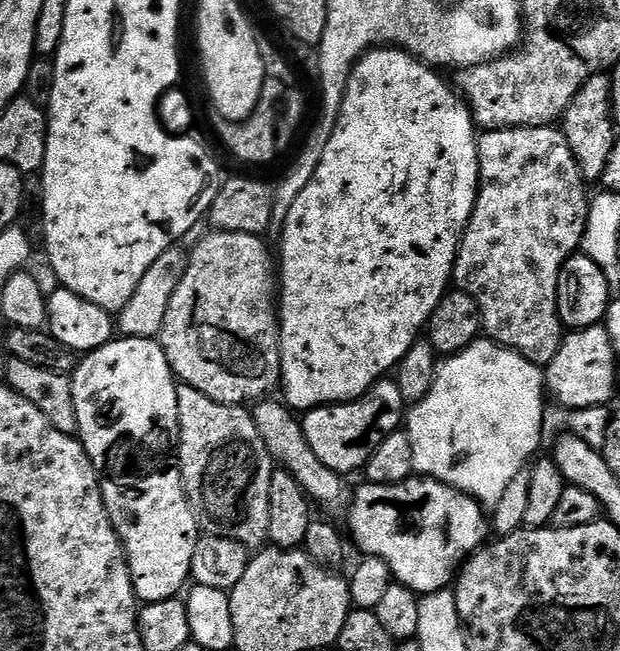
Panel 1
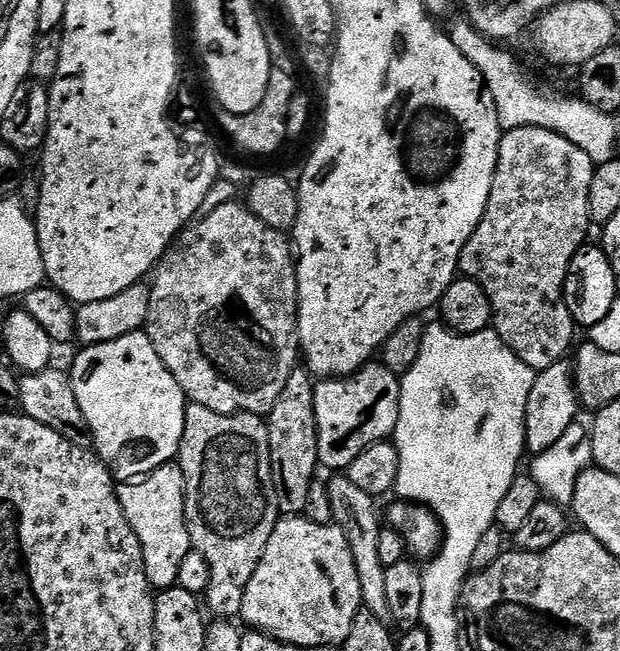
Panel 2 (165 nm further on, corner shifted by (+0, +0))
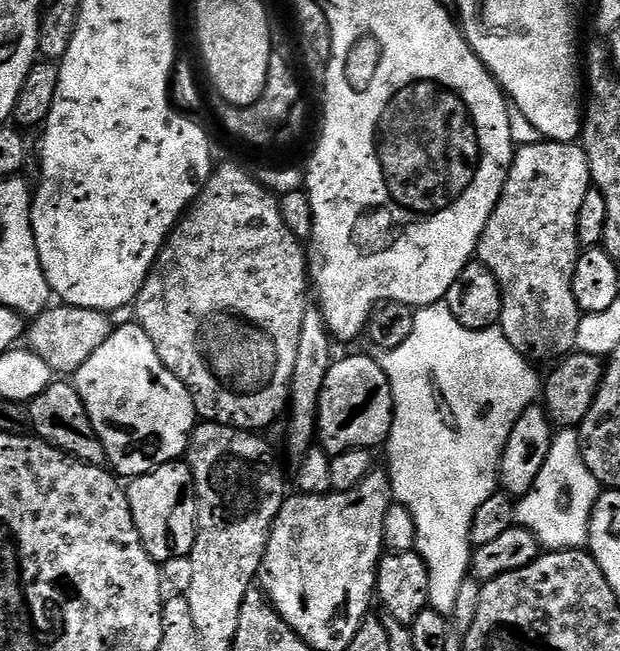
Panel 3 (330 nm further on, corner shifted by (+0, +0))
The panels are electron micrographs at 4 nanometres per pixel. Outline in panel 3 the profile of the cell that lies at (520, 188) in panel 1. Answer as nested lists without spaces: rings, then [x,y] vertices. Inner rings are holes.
[[[541,142],[517,147],[498,206],[494,214],[490,214],[486,230],[480,235],[476,256],[500,284],[502,314],[498,327],[510,346],[530,362],[556,362],[576,347],[582,315],[578,302],[574,302],[572,289],[574,266],[582,251],[578,238],[578,210],[582,210],[582,201],[591,187],[590,162],[579,143]]]

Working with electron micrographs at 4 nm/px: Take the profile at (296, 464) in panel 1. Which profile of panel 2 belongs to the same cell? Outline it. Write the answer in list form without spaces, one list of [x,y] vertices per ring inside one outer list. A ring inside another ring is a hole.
[[[336,474],[332,480],[327,481],[327,497],[330,498],[330,508],[332,519],[340,527],[342,534],[346,534],[346,542],[350,544],[350,554],[354,554],[354,570],[358,570],[358,586],[360,587],[360,602],[363,611],[374,614],[382,623],[391,625],[393,623],[390,614],[390,605],[386,599],[386,568],[382,566],[378,558],[378,534],[382,527],[382,516],[376,513],[375,499],[363,493],[354,482],[350,481],[346,474]]]

